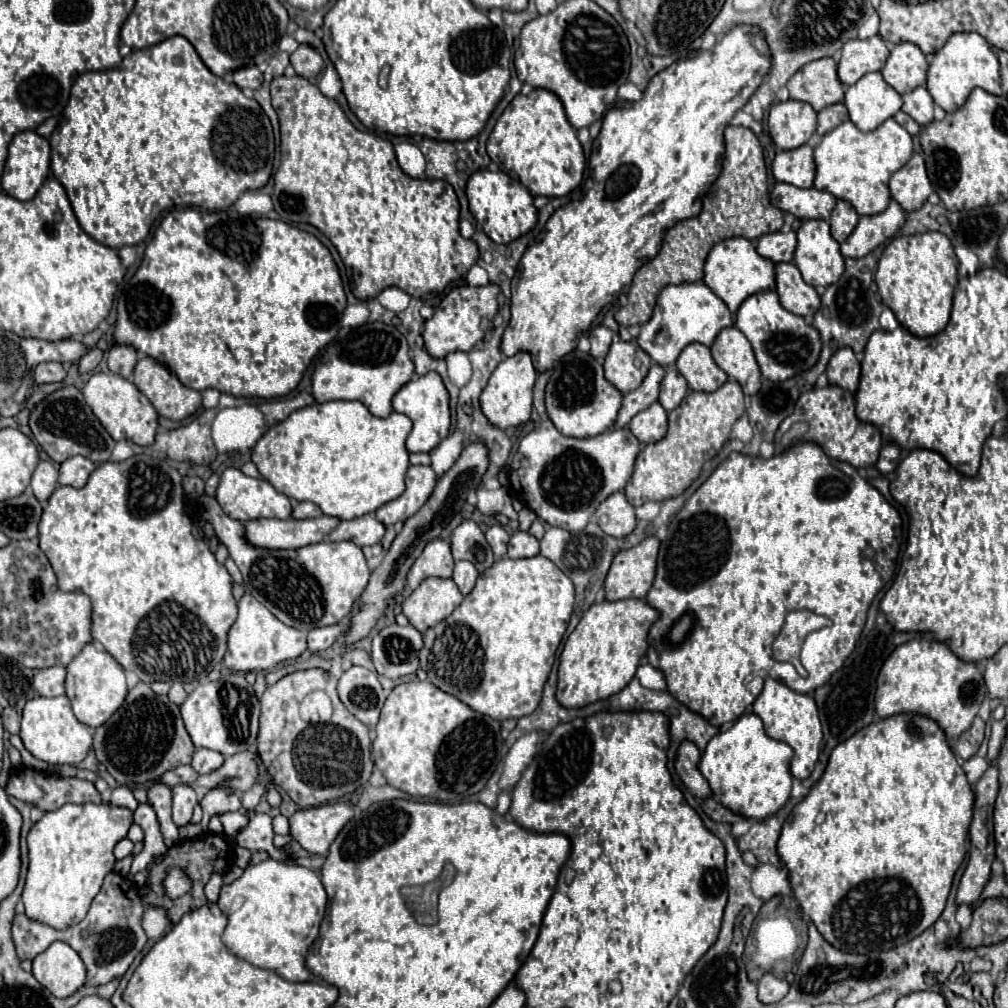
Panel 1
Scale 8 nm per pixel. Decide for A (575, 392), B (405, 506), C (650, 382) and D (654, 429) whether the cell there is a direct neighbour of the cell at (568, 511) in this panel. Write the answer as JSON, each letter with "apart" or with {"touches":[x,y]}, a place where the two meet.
{"A":{"touches":[574,436]},"B":"apart","C":{"touches":[619,428]},"D":{"touches":[634,435]}}

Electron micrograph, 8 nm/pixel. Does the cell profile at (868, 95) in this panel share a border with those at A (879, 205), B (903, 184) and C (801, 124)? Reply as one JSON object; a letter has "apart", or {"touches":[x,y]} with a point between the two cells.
{"A":{"touches":[868,130]},"B":"apart","C":"apart"}

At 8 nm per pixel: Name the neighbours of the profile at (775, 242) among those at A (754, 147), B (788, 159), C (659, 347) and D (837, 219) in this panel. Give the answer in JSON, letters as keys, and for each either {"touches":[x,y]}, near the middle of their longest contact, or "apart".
{"A":{"touches":[767,232]},"B":"apart","C":"apart","D":"apart"}

